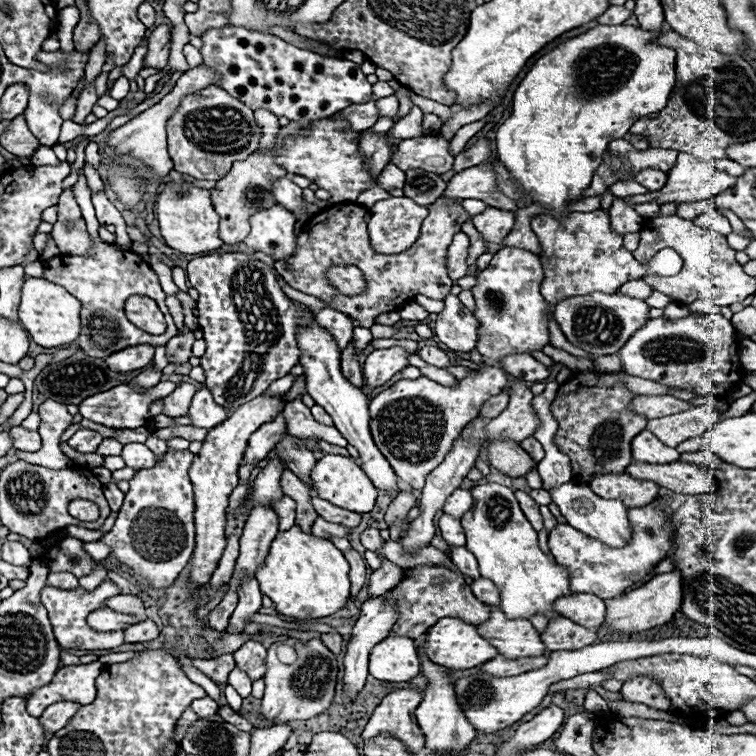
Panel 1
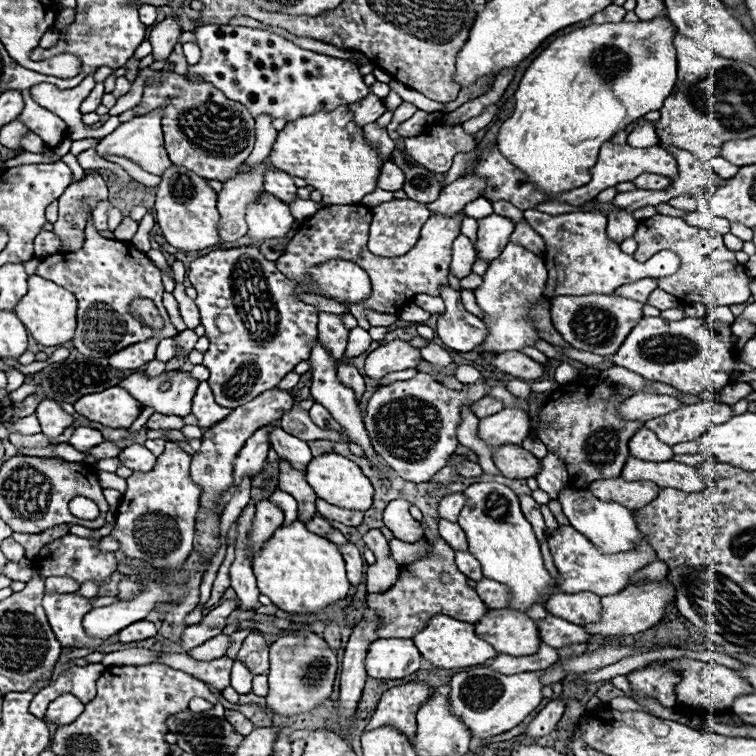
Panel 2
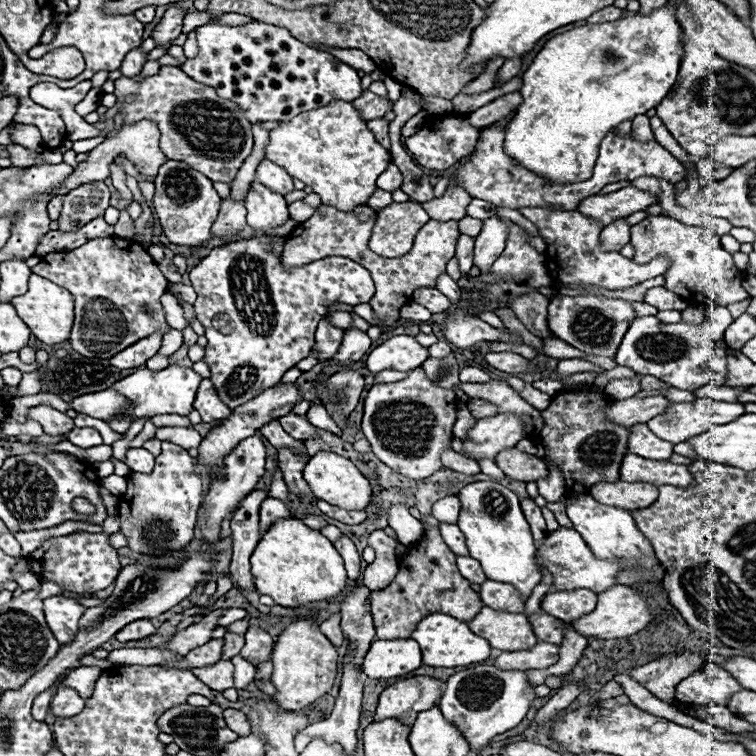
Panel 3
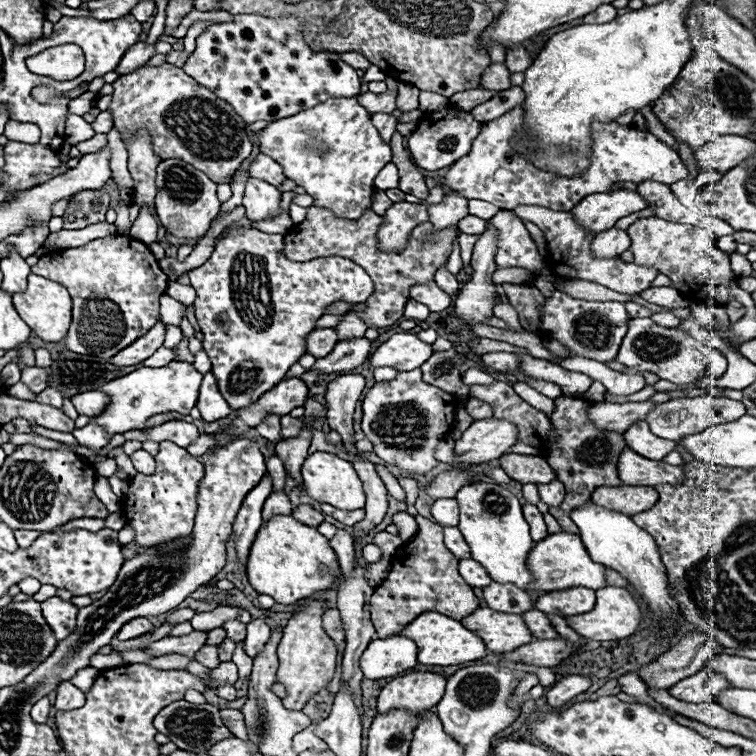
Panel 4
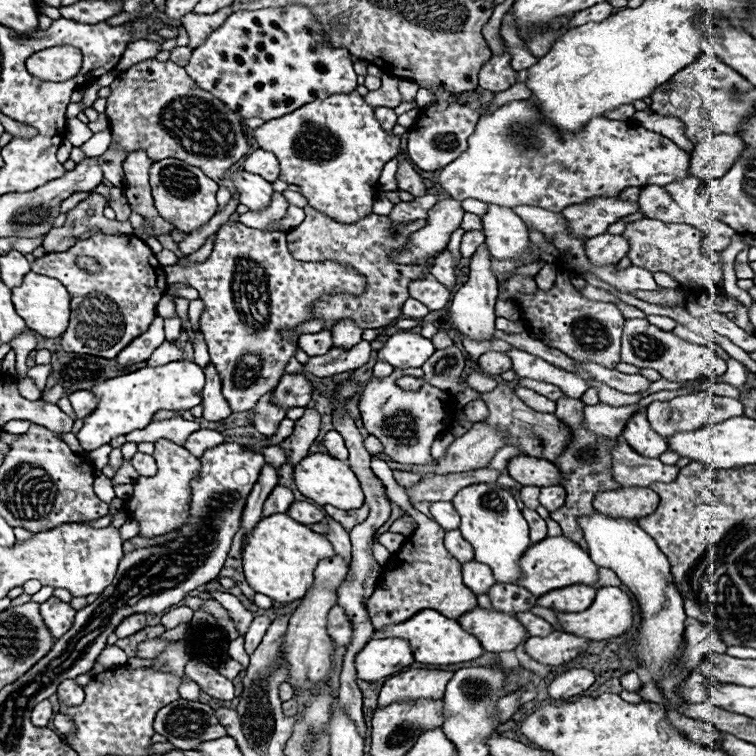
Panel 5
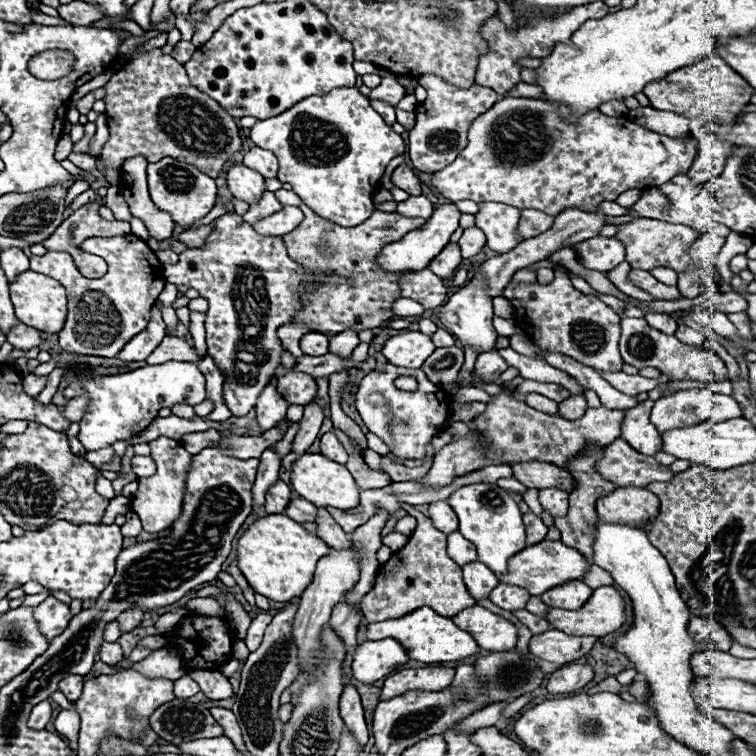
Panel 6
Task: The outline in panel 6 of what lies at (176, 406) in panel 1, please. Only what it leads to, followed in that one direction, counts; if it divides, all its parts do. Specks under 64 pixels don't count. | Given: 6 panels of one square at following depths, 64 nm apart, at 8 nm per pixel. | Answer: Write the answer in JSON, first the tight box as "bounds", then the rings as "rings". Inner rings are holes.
{"bounds":[64,362,206,450],"rings":[[[164,362],[156,366],[144,366],[126,374],[114,376],[94,376],[82,384],[74,382],[64,390],[66,398],[86,396],[88,406],[84,410],[84,418],[80,420],[78,440],[86,450],[100,450],[112,446],[116,440],[128,440],[134,434],[142,432],[162,408],[172,408],[174,404],[190,404],[196,406],[206,400],[204,376],[198,372],[194,362]]]}

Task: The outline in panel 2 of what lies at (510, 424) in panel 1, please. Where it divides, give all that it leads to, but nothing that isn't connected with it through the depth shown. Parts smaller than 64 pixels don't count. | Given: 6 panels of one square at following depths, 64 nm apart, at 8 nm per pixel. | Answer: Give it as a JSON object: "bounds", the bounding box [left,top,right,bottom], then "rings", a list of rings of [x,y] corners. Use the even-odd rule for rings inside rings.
{"bounds":[478,378,530,452],"rings":[[[514,378],[514,380],[510,380],[508,384],[508,390],[514,394],[514,396],[518,396],[518,398],[528,398],[528,394],[530,394],[530,384],[528,382],[524,382],[524,380],[520,380],[520,378]],[[502,410],[494,416],[482,418],[478,424],[478,438],[494,452],[506,444],[522,444],[530,434],[530,418],[522,410]]]}

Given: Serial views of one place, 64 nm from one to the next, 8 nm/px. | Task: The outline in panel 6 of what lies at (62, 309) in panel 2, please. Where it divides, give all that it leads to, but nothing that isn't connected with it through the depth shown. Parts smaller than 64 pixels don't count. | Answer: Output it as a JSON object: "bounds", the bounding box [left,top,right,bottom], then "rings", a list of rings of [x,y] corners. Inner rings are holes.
{"bounds":[8,270,66,334],"rings":[[[28,270],[28,272],[22,272],[14,282],[10,282],[8,288],[10,288],[10,300],[16,308],[16,316],[20,322],[34,326],[40,332],[48,332],[48,334],[58,334],[64,328],[66,290],[54,278]]]}

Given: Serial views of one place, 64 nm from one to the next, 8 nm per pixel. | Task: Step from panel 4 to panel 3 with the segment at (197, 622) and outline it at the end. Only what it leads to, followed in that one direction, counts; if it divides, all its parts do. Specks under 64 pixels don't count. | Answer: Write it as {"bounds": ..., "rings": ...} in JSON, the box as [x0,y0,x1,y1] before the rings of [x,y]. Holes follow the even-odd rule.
{"bounds":[218,608,248,626],"rings":[[[229,608],[227,611],[220,617],[218,621],[219,626],[229,626],[235,621],[242,620],[248,613],[241,608]]]}

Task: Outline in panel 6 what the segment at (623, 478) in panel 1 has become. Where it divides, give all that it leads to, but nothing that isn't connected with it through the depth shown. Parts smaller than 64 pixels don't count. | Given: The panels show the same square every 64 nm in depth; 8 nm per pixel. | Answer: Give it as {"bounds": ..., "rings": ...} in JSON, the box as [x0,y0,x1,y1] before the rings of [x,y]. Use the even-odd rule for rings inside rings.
{"bounds":[596,488,660,530],"rings":[[[616,488],[596,502],[596,512],[606,524],[626,524],[644,530],[658,516],[660,500],[646,488]]]}

